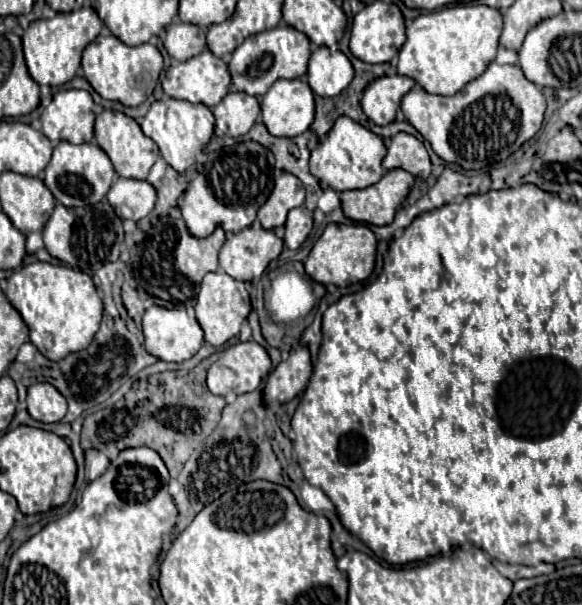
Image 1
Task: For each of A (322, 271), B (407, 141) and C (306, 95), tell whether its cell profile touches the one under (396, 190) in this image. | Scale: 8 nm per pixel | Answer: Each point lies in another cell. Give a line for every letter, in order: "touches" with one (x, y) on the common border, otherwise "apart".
A: touches (363, 223)
B: touches (403, 169)
C: apart

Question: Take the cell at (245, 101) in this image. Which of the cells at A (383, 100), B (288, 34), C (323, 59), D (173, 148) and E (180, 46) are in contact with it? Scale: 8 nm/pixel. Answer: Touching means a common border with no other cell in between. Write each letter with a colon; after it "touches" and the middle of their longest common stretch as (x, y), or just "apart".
A: apart
B: touches (244, 93)
C: apart
D: touches (214, 119)
E: apart

